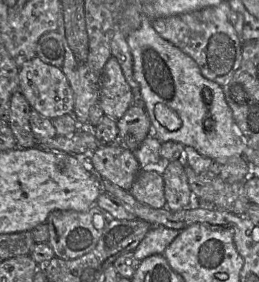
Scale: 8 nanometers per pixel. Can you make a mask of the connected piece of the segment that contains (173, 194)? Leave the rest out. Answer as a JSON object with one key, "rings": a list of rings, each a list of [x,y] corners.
{"rings":[[[183,158],[168,161],[162,173],[166,208],[172,211],[200,208],[199,198],[189,187],[183,165]]]}

